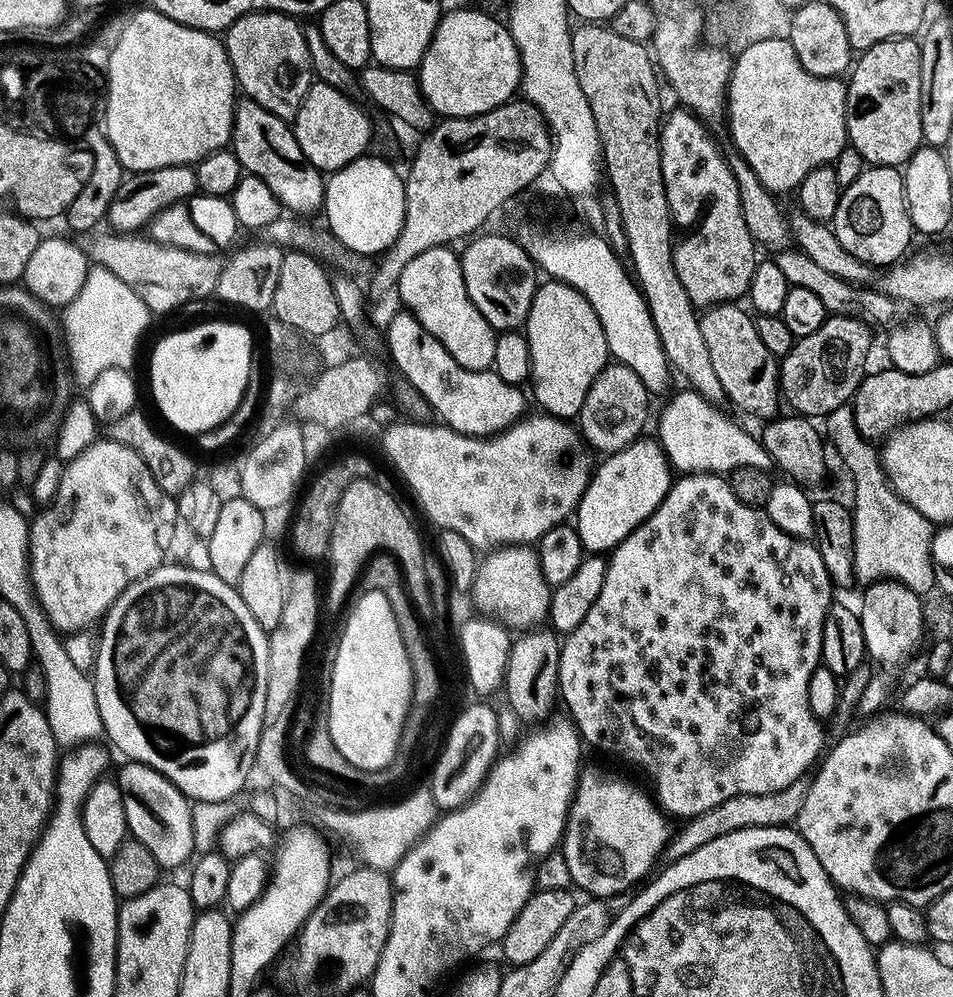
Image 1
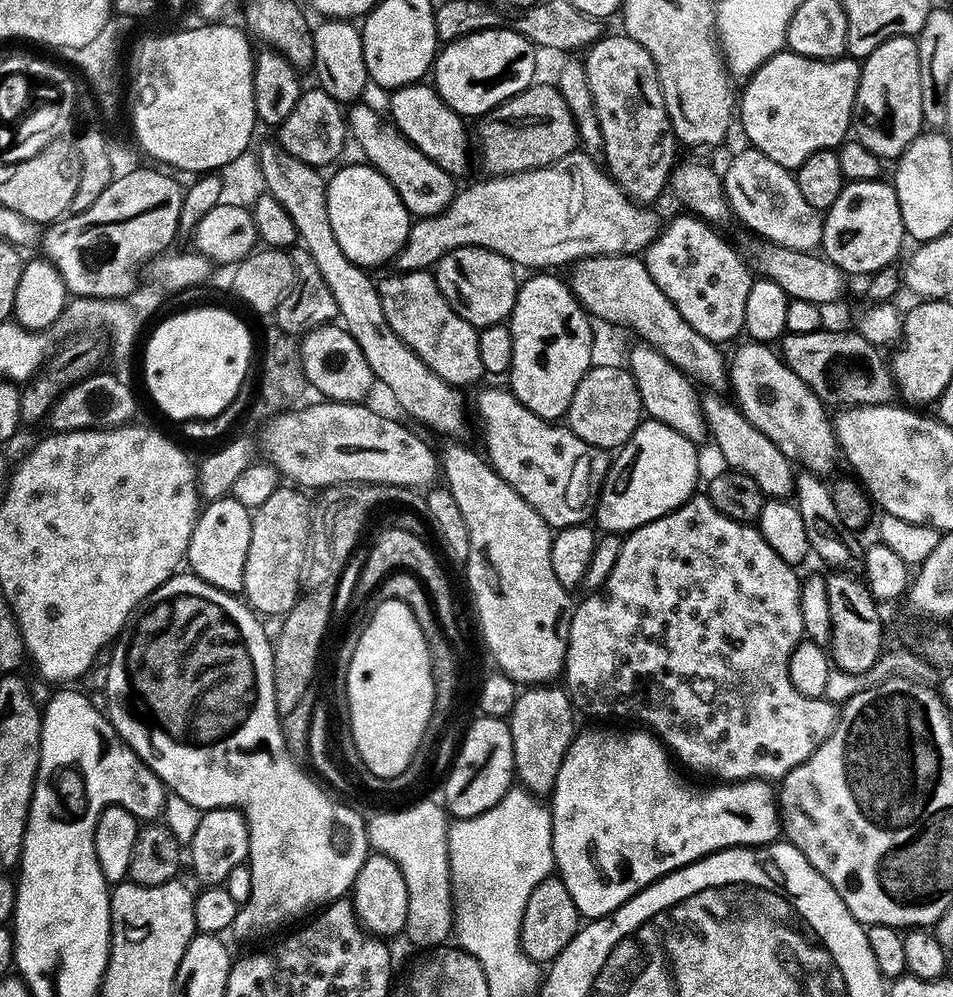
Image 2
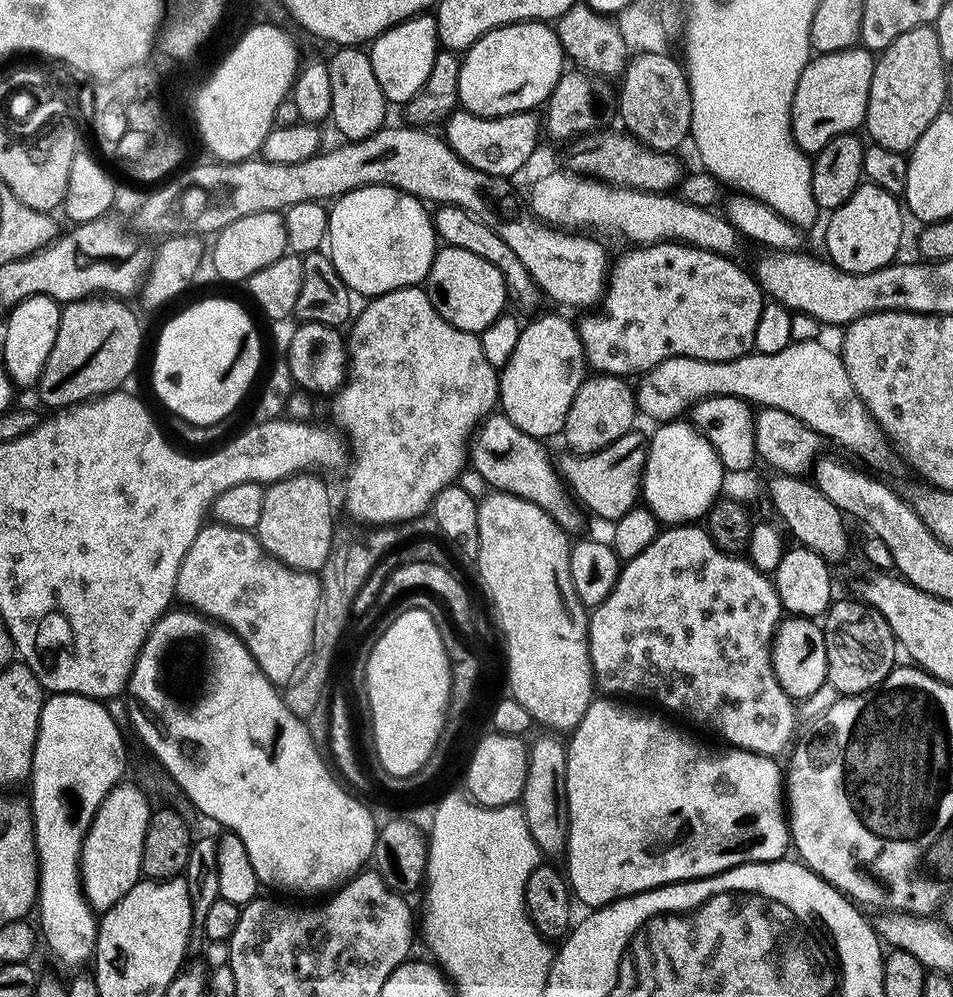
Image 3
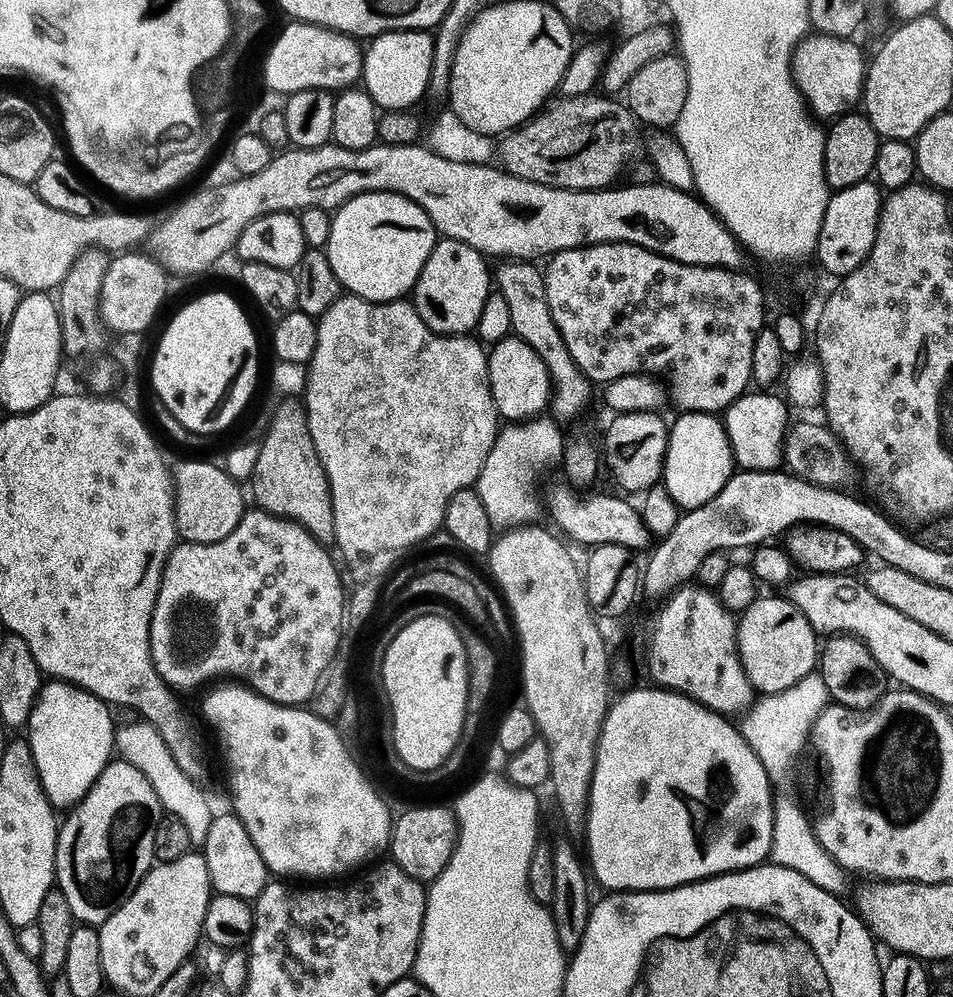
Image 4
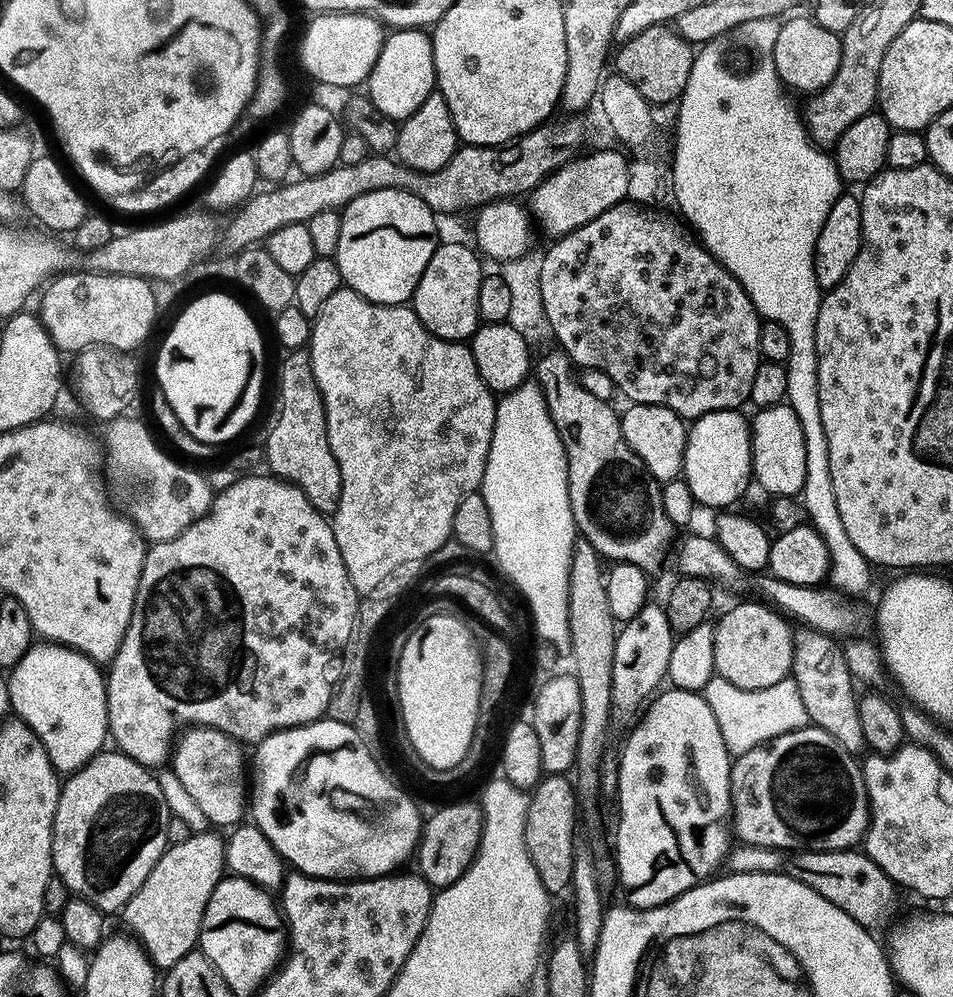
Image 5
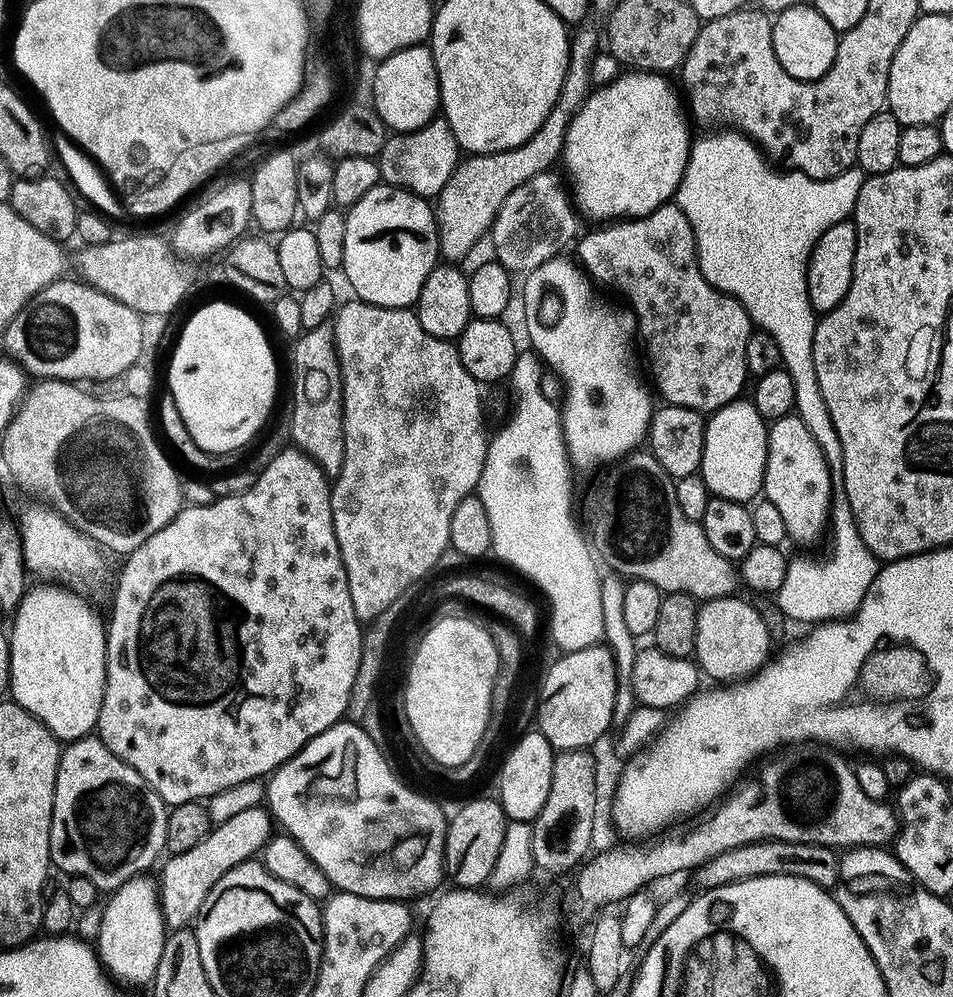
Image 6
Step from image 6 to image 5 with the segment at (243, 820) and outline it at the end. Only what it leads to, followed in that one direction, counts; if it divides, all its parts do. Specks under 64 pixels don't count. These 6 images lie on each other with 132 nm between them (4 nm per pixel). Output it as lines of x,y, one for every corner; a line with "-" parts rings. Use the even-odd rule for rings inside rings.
209,830
193,832
186,842
169,844
146,882
124,903
122,917
129,928
125,929
139,940
157,969
172,968
178,958
186,958
197,947
206,902
226,872
224,842
219,831

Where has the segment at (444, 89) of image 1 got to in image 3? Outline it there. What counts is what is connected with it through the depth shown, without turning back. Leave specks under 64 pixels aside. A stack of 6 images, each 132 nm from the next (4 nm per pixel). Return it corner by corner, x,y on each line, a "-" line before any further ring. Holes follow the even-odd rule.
526,20
523,24
501,24
480,36
463,53
460,62
460,104
475,116
505,116
515,112
536,110
547,101
548,95
566,71
566,55
551,23

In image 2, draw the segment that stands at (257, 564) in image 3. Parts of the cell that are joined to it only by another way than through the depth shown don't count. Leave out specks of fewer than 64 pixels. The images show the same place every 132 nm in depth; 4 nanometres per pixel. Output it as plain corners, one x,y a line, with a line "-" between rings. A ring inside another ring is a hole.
229,494
219,500
207,501
196,517
196,525
188,543
187,567
214,586
233,594
239,593
244,587
244,567
251,529
249,509
238,502
235,496

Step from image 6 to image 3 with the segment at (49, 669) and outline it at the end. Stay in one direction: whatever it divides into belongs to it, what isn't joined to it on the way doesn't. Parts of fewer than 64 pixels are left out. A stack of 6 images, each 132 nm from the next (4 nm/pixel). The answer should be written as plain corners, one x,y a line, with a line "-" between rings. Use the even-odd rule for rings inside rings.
69,692
63,693
63,694
52,694
45,699
44,702
44,709
42,710
42,718
40,719
40,733
38,734
38,742
34,746
34,758
32,759
32,775
30,777
30,785
32,784
32,796
30,795
30,807
32,809
32,829
36,832
36,857
40,860
40,890
38,893
38,913
40,912
40,920
38,919
38,932
39,935
42,937
43,943
44,940
46,943
48,943
48,948
50,951
53,952
54,955
56,955
56,960
60,964
65,964
68,968
76,968
79,969
81,966
79,964
84,964
93,959
94,953
96,951
96,930
98,927
98,916
97,913
92,911
92,907
88,904
88,899
84,897
84,891
80,888
80,851
82,850
82,842
86,838
86,834
88,833
88,827
90,826
90,822
94,818
94,814
98,810
98,806
104,799
106,798
106,794
111,790
115,784
121,783
125,779
124,776
124,767
128,764
128,756
126,753
124,753
124,736
122,733
120,733
120,730
122,730
121,725
117,723
114,718
110,716
110,714
107,713
107,710
105,708
105,705
101,703
99,700
92,700
89,696
75,696
74,694
70,694

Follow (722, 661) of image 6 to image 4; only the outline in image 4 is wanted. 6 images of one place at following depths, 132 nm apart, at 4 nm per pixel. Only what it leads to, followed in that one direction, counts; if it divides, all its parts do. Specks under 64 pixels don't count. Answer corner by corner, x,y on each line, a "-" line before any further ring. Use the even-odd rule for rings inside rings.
783,595
764,596
739,613
736,621
736,649
744,673
757,693
784,691
802,678
813,675
818,664
818,634
806,622
806,614

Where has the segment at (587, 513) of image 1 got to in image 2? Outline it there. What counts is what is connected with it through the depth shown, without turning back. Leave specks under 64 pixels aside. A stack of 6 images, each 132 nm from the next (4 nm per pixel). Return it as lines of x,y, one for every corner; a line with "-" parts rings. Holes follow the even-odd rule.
651,418
641,419
620,452
620,476
616,470
609,471
602,485
602,495
594,508
594,520
596,516
597,522
612,532
608,534
627,534
681,508
692,499
700,480
696,448
697,445
678,430

